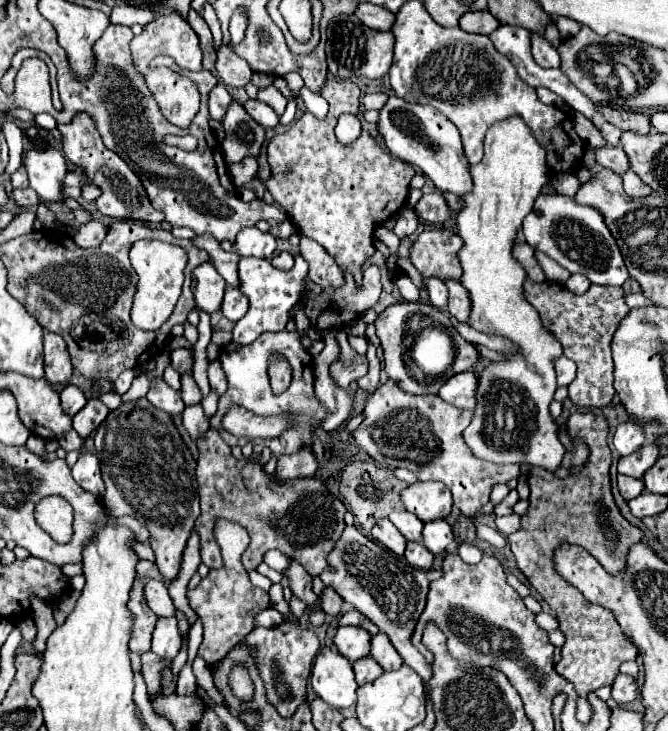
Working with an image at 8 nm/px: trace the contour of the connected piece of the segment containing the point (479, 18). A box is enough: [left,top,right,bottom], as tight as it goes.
[460,10,500,34]

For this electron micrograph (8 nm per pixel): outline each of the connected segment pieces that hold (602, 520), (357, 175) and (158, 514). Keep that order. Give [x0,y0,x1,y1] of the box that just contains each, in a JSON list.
[[508,412,644,696],[266,78,414,274],[94,398,200,582]]

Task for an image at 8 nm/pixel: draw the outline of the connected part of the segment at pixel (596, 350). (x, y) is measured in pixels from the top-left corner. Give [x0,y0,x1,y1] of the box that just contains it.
[524,278,630,408]

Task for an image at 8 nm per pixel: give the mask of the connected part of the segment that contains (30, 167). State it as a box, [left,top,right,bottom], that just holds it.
[22,148,68,202]

